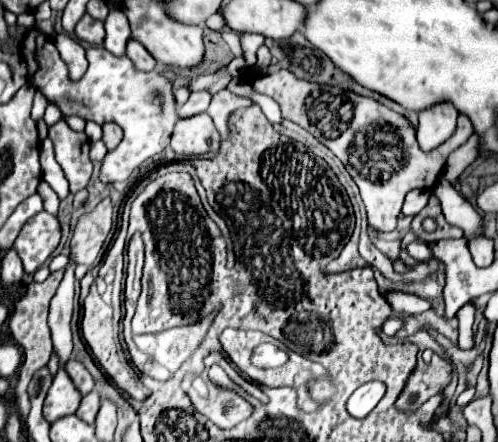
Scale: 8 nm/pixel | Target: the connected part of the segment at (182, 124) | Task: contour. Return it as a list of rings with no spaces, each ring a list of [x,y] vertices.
[[[202,112],[190,118],[180,118],[172,132],[172,150],[176,154],[184,154],[186,158],[192,154],[216,152],[220,144],[220,136],[212,124],[212,118]]]

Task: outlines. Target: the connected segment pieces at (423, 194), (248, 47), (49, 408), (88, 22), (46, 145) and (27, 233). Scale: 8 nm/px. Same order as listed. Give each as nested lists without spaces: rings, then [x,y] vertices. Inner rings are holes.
[[[412,190],[406,200],[404,200],[404,206],[402,206],[402,214],[404,216],[416,216],[428,202],[428,190]]]
[[[240,34],[242,56],[248,66],[254,66],[257,62],[257,50],[264,44],[265,38],[260,34]]]
[[[60,368],[54,376],[54,382],[50,386],[50,392],[44,400],[44,418],[48,422],[58,420],[62,416],[74,414],[80,406],[82,394],[76,390],[76,386],[72,384],[70,376],[66,374],[64,368]]]
[[[84,14],[82,20],[76,24],[74,34],[78,36],[78,40],[84,40],[88,44],[100,46],[104,40],[104,24],[94,20],[90,14]]]
[[[48,138],[40,144],[40,164],[42,164],[42,178],[58,194],[58,198],[64,200],[68,196],[68,180],[54,158],[54,148]]]
[[[44,210],[32,216],[24,224],[24,228],[20,230],[14,242],[14,250],[18,252],[24,264],[24,272],[34,274],[46,262],[46,258],[54,252],[58,242],[60,242],[58,218],[50,216]]]

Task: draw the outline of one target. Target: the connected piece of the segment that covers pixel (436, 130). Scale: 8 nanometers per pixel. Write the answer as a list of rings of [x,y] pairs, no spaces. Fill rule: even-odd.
[[[434,104],[418,112],[418,144],[422,150],[432,150],[452,136],[456,130],[458,112],[452,104]]]

